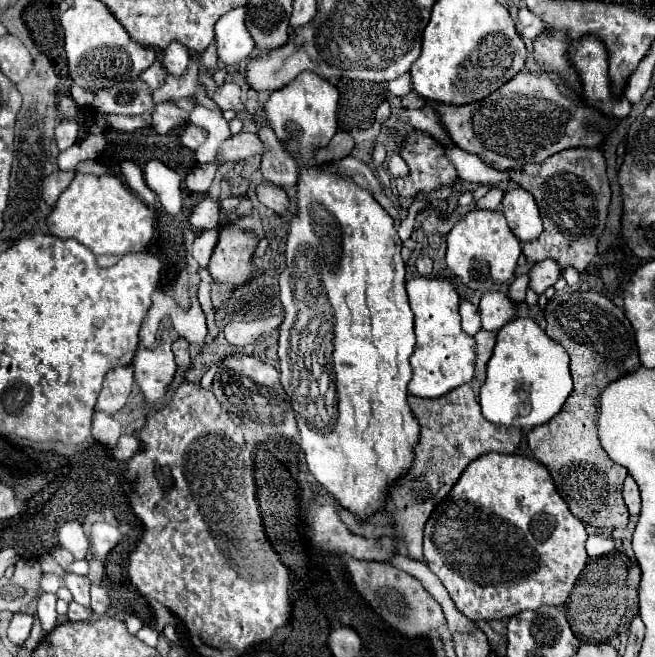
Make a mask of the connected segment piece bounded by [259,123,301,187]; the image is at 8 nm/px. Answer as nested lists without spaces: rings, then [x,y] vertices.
[[[267,123],[259,125],[259,137],[269,145],[269,153],[263,155],[259,169],[263,177],[281,187],[295,187],[299,183],[299,171],[301,171],[297,161],[291,159],[285,151],[281,151],[277,135],[275,131],[271,131],[271,127],[267,127]]]

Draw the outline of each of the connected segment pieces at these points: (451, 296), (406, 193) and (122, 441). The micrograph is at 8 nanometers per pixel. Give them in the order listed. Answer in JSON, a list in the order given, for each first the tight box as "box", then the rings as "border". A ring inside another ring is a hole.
[{"box":[407,277,475,397],"border":[[[417,277],[407,281],[411,311],[415,313],[417,345],[411,355],[413,379],[409,393],[417,397],[441,397],[459,385],[471,383],[475,365],[475,339],[461,331],[459,295],[451,283],[443,279]]]},{"box":[397,133,457,197],"border":[[[409,133],[403,141],[401,157],[409,165],[409,177],[397,179],[401,197],[411,197],[419,191],[429,193],[441,185],[449,185],[457,177],[455,167],[445,159],[443,145],[439,145],[427,133]]]},{"box":[113,435,142,461],"border":[[[123,435],[119,438],[117,446],[113,449],[113,453],[116,459],[127,461],[141,448],[142,444],[136,436]]]}]

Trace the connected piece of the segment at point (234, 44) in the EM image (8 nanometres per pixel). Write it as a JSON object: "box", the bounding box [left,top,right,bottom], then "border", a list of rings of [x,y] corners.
{"box":[215,7,253,67],"border":[[[235,7],[215,23],[215,45],[221,67],[233,67],[253,53],[253,39],[245,29],[245,7]]]}

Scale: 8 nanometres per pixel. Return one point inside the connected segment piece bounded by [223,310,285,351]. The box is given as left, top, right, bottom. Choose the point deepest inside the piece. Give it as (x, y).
(240, 335)

